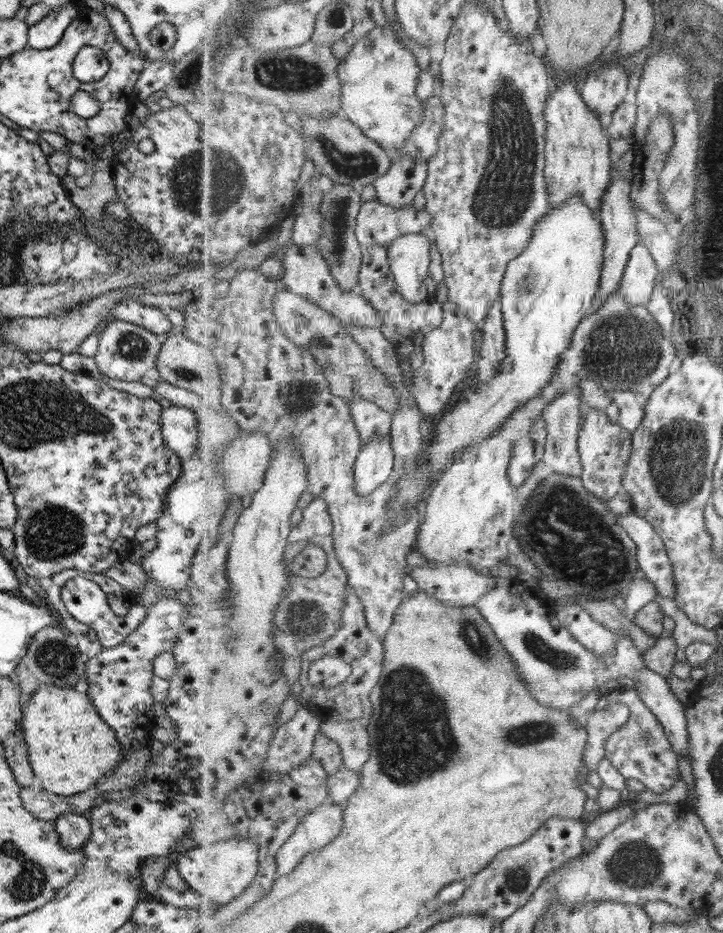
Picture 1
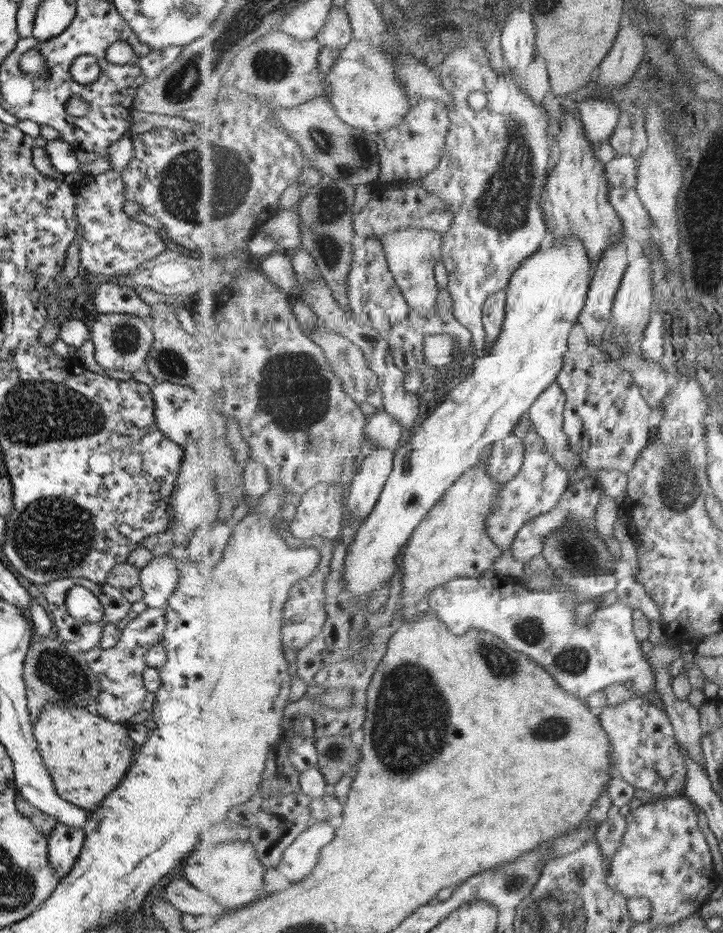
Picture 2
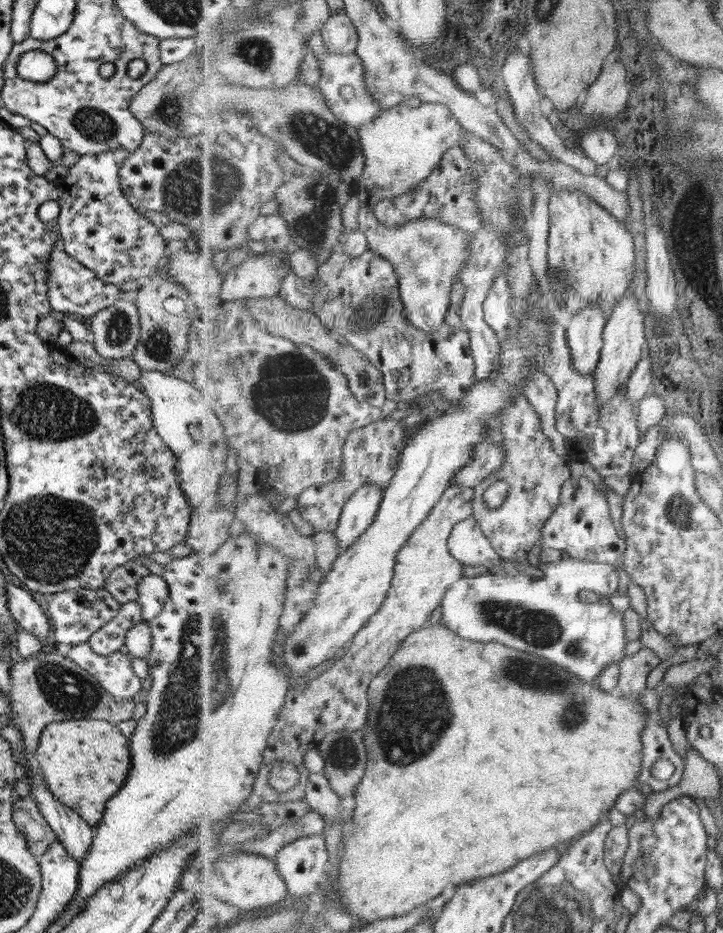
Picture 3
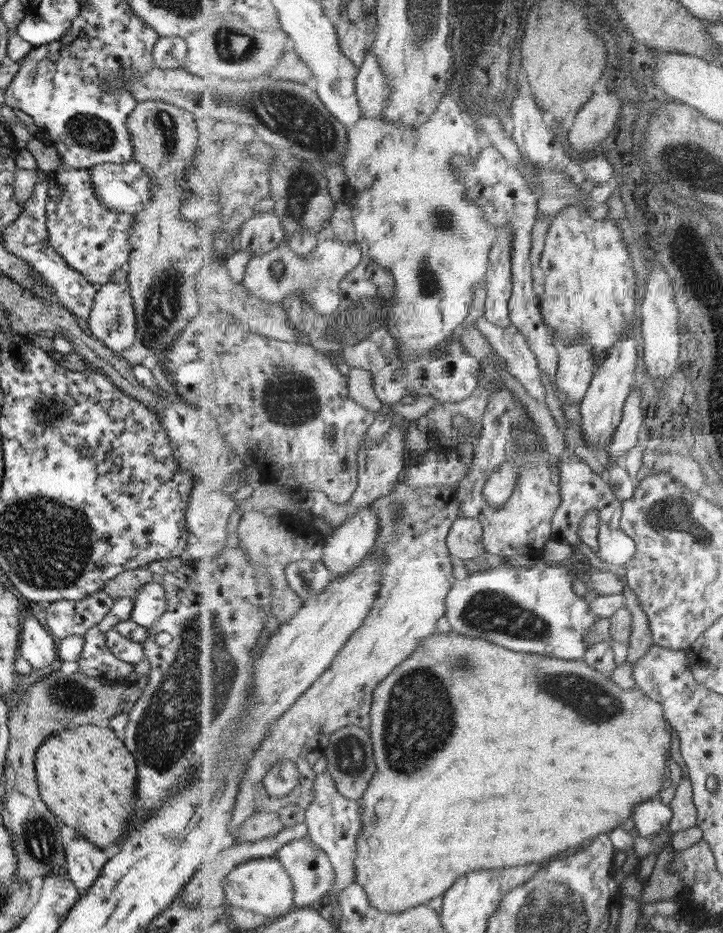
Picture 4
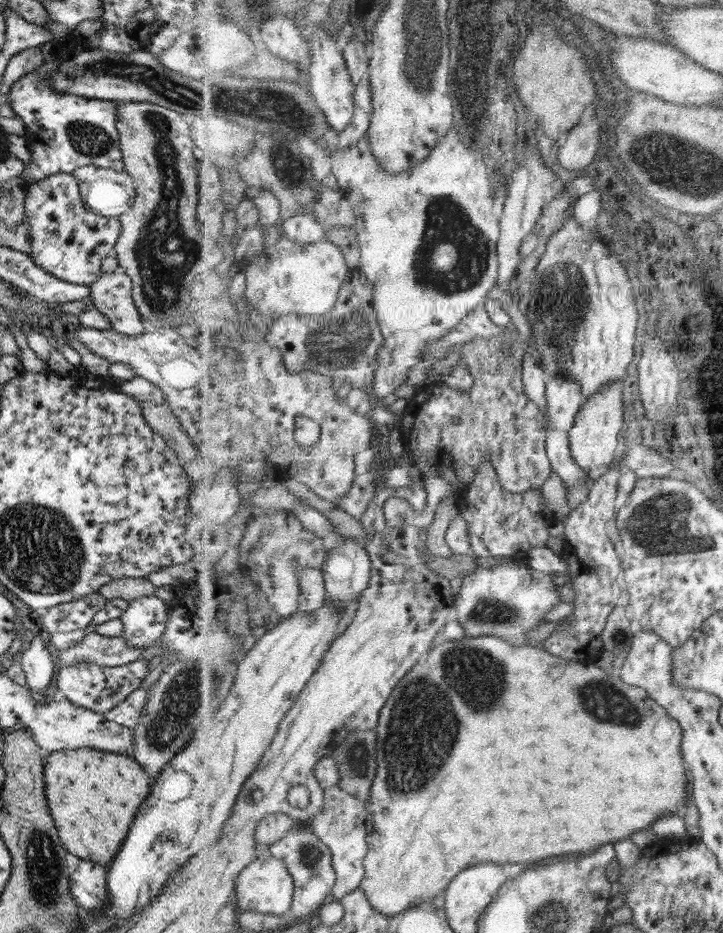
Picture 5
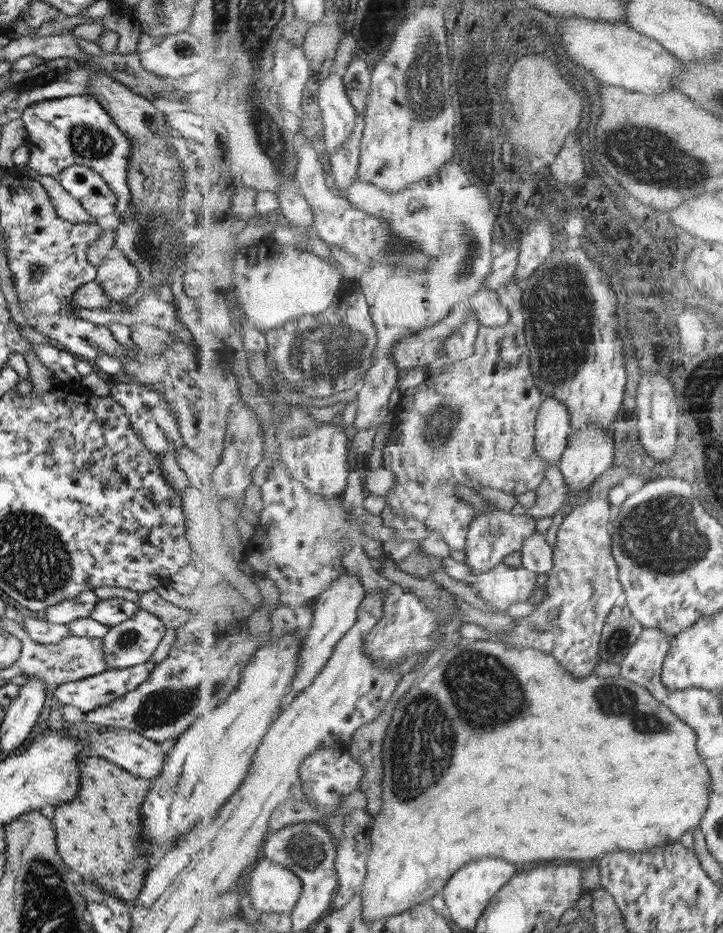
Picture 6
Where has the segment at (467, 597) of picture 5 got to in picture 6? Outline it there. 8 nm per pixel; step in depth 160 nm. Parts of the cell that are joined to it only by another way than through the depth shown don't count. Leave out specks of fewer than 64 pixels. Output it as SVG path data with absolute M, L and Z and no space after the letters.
M451 557L442 558L441 566L444 571L455 580L461 580L468 583L478 592L478 596L485 602L492 606L492 610L500 613L507 613L514 604L519 602L529 602L529 598L533 596L535 588L537 588L537 573L525 568L523 564L520 567L511 567L504 563L499 563L491 570L475 574L472 569L467 566L466 562L457 562Z

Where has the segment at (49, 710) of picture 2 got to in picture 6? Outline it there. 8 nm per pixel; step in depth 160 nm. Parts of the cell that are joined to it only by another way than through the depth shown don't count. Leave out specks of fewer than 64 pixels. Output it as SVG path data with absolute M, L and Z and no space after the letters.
M81 755L78 766L78 789L74 797L59 804L53 812L54 843L61 860L81 878L107 888L109 894L122 901L134 900L139 894L145 876L145 856L140 846L141 804L150 787L150 781L135 776L107 759L93 755Z

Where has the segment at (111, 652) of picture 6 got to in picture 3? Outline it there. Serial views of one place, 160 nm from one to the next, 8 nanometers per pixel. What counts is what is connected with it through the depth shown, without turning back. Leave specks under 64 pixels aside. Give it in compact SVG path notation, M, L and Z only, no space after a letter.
M149 573L138 580L138 595L135 602L140 606L143 622L150 621L159 614L168 597L168 586L159 575Z

